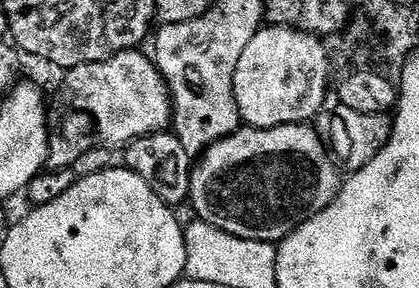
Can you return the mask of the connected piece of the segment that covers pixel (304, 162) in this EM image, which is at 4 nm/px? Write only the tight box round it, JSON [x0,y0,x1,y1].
[188,122,344,244]

